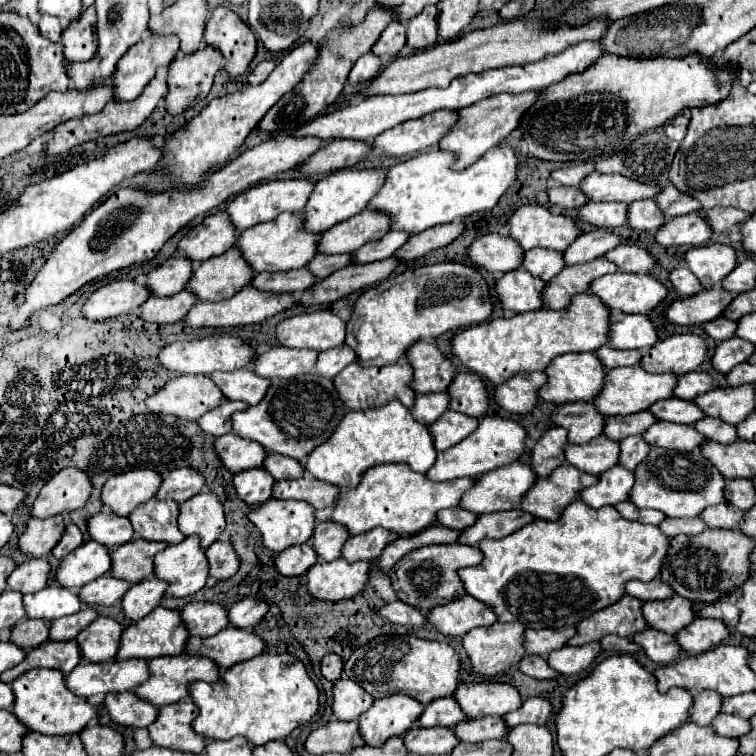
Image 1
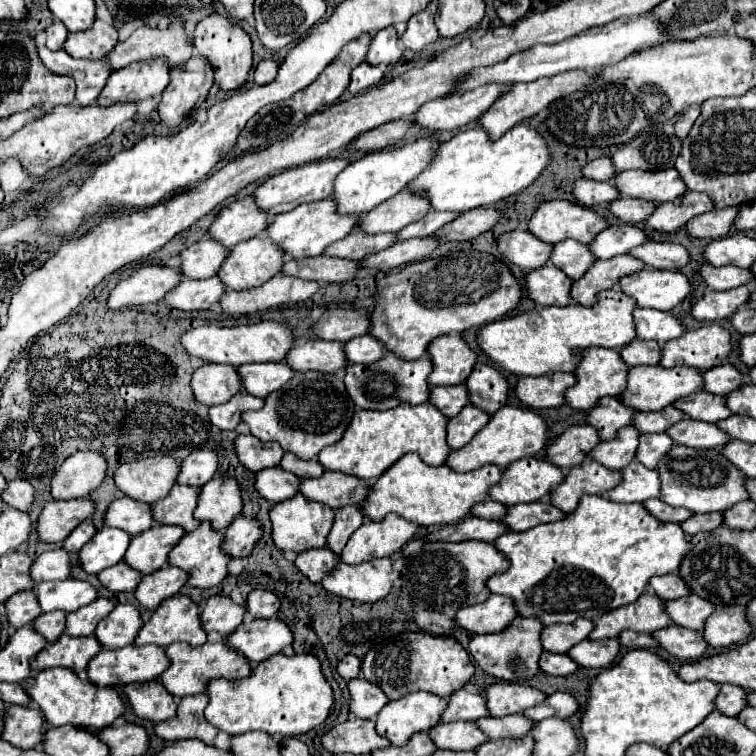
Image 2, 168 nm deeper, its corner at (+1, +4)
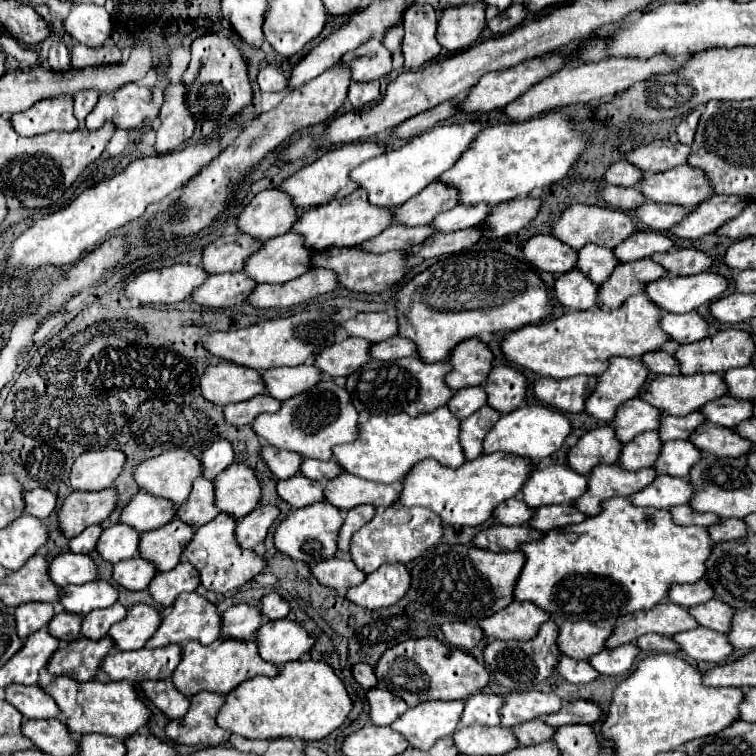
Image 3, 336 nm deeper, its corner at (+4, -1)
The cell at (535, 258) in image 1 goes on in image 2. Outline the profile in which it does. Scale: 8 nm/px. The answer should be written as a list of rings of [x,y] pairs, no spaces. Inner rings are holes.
[[[563,240],[555,244],[555,254],[551,254],[551,262],[563,268],[569,278],[579,280],[597,262],[597,258],[591,254],[587,244],[581,244],[577,240]]]

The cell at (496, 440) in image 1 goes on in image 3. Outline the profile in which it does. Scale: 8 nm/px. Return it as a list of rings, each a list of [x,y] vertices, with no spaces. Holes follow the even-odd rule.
[[[524,405],[498,419],[498,423],[488,431],[482,443],[482,453],[490,455],[496,451],[504,451],[516,457],[526,457],[532,461],[532,465],[538,465],[542,459],[550,457],[554,451],[562,447],[568,433],[570,433],[570,423],[566,415],[562,415],[560,411],[552,411],[550,407],[544,405]]]

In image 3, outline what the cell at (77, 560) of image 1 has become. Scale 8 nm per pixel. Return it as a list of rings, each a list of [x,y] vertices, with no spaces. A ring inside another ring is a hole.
[[[116,523],[102,531],[96,543],[96,553],[112,565],[118,563],[120,559],[136,557],[138,555],[138,533],[128,525]]]

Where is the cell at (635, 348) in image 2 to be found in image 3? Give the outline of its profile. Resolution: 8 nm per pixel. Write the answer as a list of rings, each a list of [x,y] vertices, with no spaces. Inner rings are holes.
[[[650,351],[640,359],[644,359],[644,365],[652,373],[664,373],[664,375],[678,375],[680,373],[676,359],[664,351]]]

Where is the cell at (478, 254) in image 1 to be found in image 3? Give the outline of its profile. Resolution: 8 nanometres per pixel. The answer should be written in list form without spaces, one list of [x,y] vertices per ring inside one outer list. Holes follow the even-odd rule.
[[[534,235],[522,245],[524,257],[546,273],[566,273],[576,265],[576,251],[552,235]]]

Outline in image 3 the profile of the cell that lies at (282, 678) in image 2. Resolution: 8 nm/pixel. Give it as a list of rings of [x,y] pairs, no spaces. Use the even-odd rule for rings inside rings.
[[[292,661],[292,663],[278,667],[278,671],[280,675],[276,677],[248,679],[248,683],[240,683],[236,691],[230,691],[224,697],[224,705],[220,707],[216,715],[216,725],[230,733],[242,735],[246,739],[272,741],[272,739],[282,739],[282,737],[290,737],[290,739],[298,737],[302,741],[318,741],[344,723],[346,715],[352,709],[352,699],[344,683],[334,675],[330,665],[326,665],[324,661]]]

